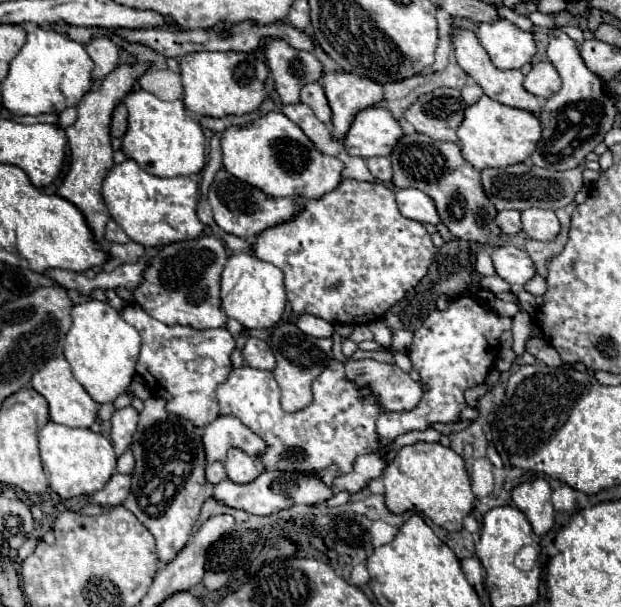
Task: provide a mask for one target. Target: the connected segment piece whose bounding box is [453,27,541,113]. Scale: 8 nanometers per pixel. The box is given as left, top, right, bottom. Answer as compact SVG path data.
M455 27L453 29L453 45L455 45L455 57L457 57L457 63L461 65L461 69L473 77L485 91L487 97L503 103L503 105L509 105L509 107L517 107L517 109L527 109L527 111L533 111L533 113L539 113L541 111L541 105L537 101L537 97L533 97L529 91L525 91L523 87L523 73L519 69L497 69L489 55L485 53L483 45L479 43L475 31L467 31L467 29L459 29Z

